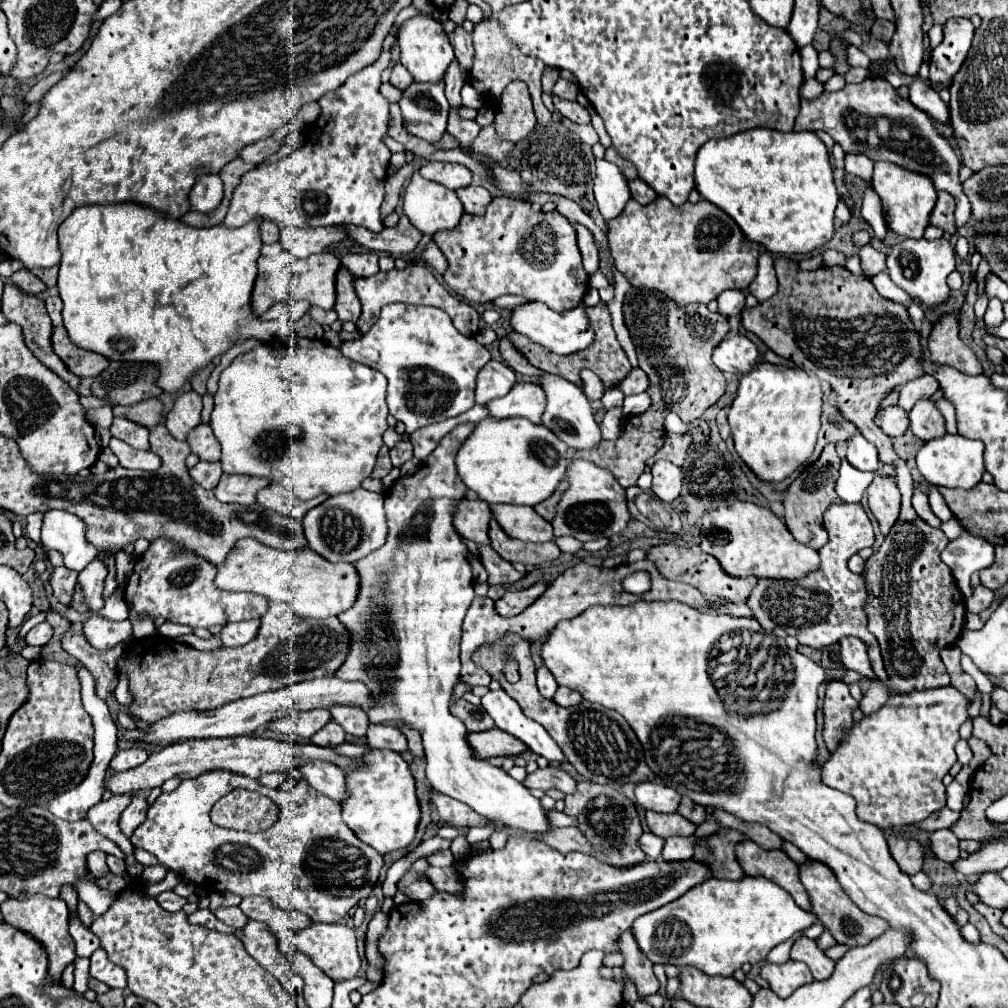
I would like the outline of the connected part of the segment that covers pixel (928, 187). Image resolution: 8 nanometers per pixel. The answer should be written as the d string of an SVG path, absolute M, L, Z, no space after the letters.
M878 161L874 167L874 181L872 181L874 191L882 199L882 211L884 211L884 221L886 227L898 235L920 239L924 237L926 227L930 225L930 213L936 205L936 189L932 181L926 175L918 175L912 171L906 171L894 163Z

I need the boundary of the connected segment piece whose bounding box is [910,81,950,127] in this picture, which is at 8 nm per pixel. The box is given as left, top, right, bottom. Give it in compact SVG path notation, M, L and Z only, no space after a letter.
M914 81L910 85L910 101L918 109L926 111L940 125L950 127L950 109L948 109L948 105L938 97L938 93L934 93L934 89L924 85L922 81Z

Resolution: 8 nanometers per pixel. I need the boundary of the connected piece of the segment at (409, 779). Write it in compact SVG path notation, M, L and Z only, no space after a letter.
M372 749L364 759L366 759L364 767L358 767L358 769L352 769L346 773L350 797L342 803L342 819L356 833L356 837L360 841L368 843L380 855L386 855L390 851L408 847L414 841L414 835L416 835L416 829L420 823L420 805L418 805L418 797L416 797L416 785L414 785L412 773L408 769L408 763L402 759L400 753L390 751L390 749Z

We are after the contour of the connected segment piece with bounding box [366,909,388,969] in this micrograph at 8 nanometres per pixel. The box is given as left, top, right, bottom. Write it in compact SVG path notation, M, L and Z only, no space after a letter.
M378 909L376 915L372 917L372 921L368 925L368 933L366 933L366 943L368 943L366 945L366 955L370 957L370 963L372 965L378 965L380 969L384 967L384 959L378 953L378 941L382 937L382 933L386 931L386 925L388 925L388 915Z

